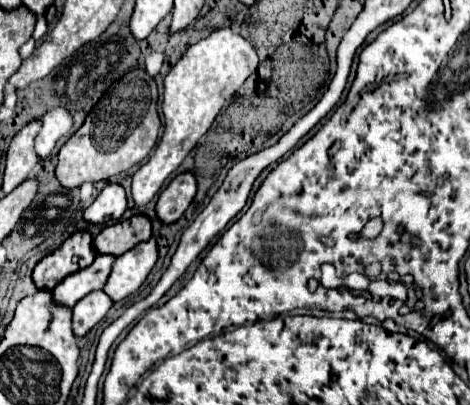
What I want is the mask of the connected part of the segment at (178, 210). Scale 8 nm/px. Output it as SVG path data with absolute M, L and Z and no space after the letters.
M183 172L175 176L175 180L171 180L171 184L159 194L159 200L155 206L155 212L161 224L177 222L193 202L195 192L197 192L197 182L191 172Z

